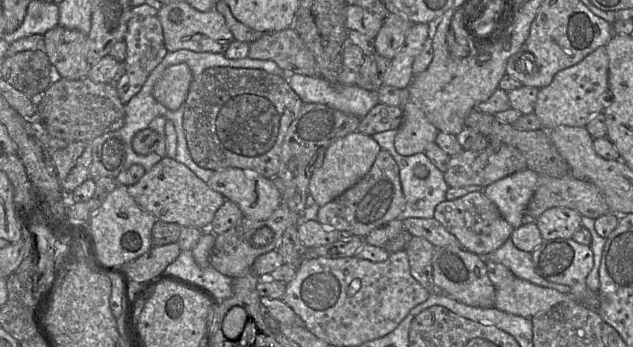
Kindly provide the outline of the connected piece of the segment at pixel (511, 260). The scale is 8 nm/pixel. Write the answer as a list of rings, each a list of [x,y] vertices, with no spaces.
[[[510,238],[497,250],[480,257],[483,257],[486,261],[504,265],[517,278],[545,288],[552,288],[562,293],[570,292],[568,286],[550,282],[540,276],[534,268],[532,253],[519,250]]]

